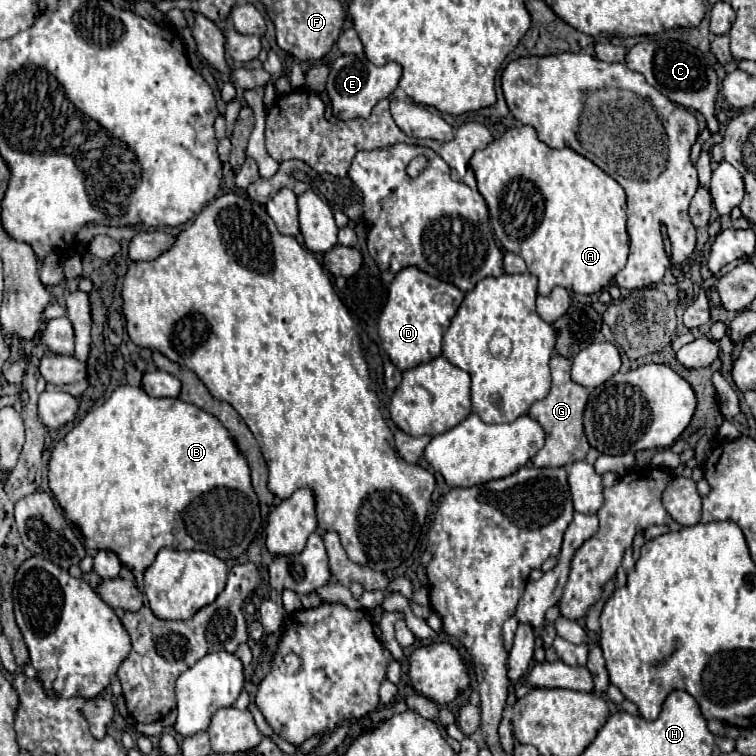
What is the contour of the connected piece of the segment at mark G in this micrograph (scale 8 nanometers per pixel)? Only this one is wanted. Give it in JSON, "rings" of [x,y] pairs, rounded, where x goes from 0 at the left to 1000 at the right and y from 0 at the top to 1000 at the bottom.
{"rings":[[[733,467],[728,475],[728,496],[730,496],[728,520],[720,528],[709,530],[698,544],[698,549],[706,557],[712,557],[722,573],[720,591],[704,604],[704,612],[709,618],[757,615],[759,610],[772,610],[780,594],[770,562],[770,546],[772,546],[772,533],[778,530],[778,517],[754,501],[754,478],[738,467]]]}

